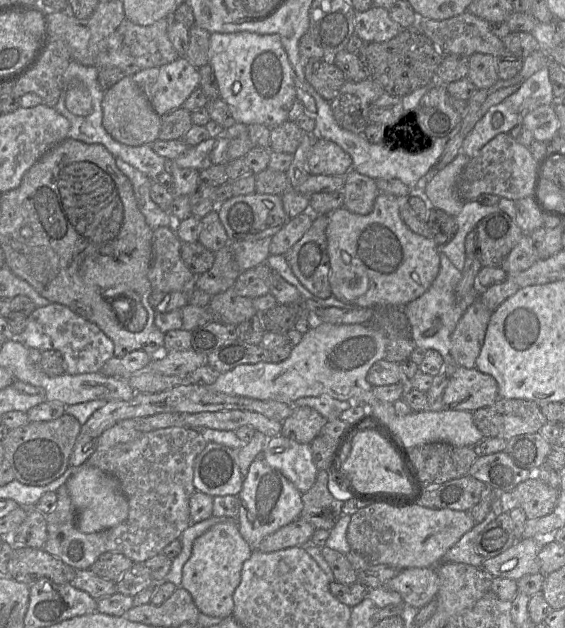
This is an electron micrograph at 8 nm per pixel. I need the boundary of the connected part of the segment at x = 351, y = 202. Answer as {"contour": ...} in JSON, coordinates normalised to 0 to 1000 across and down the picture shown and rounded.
{"contour":[[[625,269],[611,279],[609,285],[611,293],[605,301],[609,330],[628,341],[653,341],[673,307],[665,287]]]}

